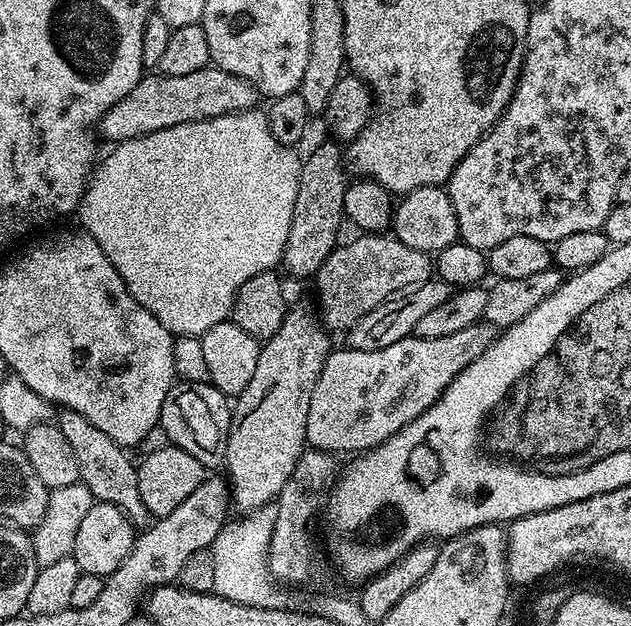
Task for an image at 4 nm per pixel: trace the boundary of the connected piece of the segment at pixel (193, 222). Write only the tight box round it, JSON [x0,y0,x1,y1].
[78,108,302,336]

